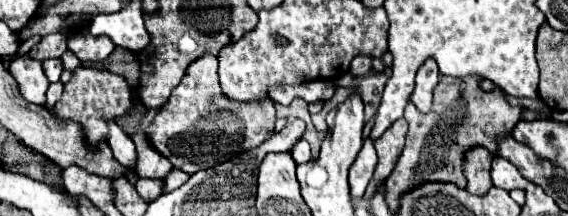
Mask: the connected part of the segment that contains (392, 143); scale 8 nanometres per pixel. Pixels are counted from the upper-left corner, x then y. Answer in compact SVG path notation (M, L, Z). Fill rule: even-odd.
M401 118L399 122L393 122L381 138L377 138L375 142L375 150L377 150L377 156L379 156L379 162L377 162L377 168L375 168L375 174L373 174L373 180L367 188L367 194L365 194L365 200L369 200L375 192L375 186L377 182L381 180L387 180L387 176L391 174L399 154L401 154L401 148L405 144L405 134L407 134L407 122Z

